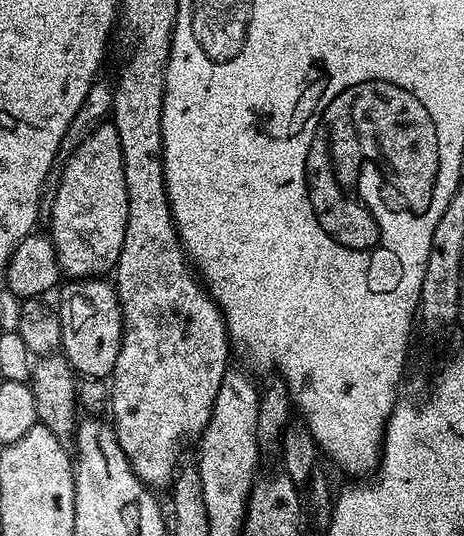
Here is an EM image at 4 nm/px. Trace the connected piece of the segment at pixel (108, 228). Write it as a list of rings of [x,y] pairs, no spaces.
[[[99,124],[67,159],[52,200],[50,239],[65,277],[104,278],[115,269],[122,254],[128,217],[122,142],[118,142],[115,124]]]

